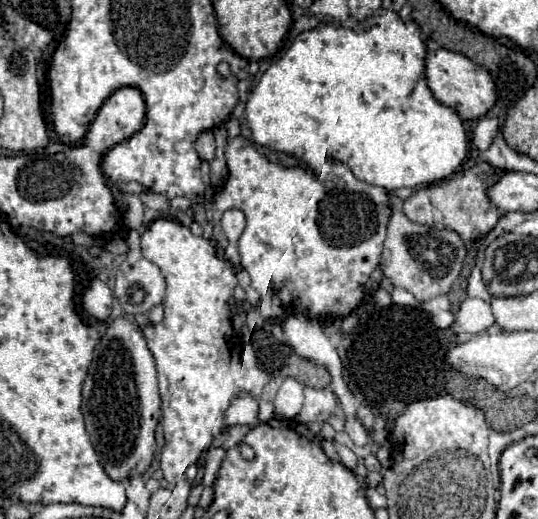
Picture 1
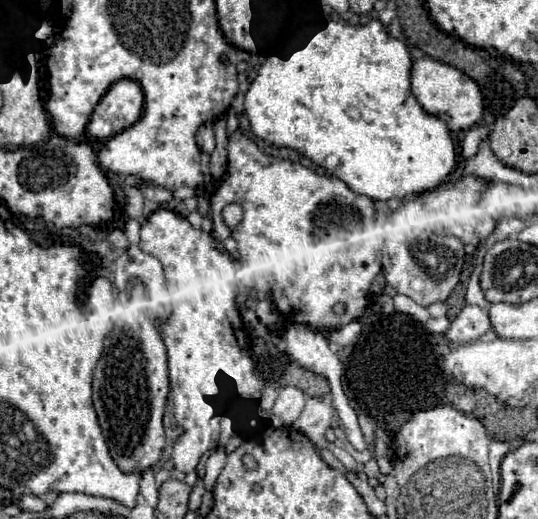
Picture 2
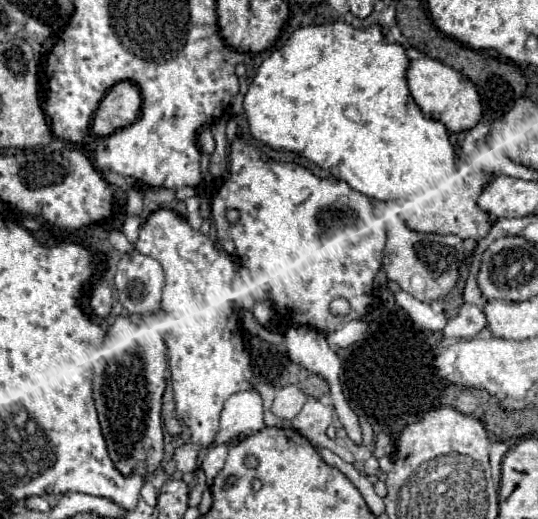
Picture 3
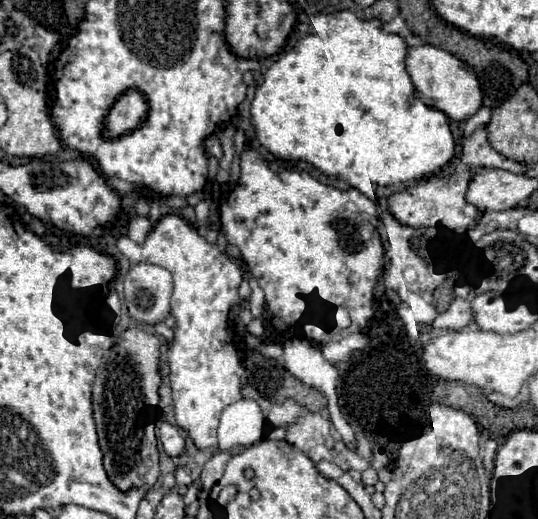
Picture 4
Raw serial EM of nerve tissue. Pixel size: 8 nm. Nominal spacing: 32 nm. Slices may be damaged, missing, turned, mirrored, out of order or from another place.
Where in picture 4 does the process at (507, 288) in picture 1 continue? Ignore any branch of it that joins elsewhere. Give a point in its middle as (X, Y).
(503, 261)

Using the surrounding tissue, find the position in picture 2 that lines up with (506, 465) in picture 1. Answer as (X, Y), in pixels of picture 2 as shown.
(506, 472)

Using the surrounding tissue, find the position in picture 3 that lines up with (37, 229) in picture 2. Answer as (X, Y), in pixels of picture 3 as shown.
(37, 230)

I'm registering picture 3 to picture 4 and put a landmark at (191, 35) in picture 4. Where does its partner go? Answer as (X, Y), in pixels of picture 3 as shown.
(183, 28)

